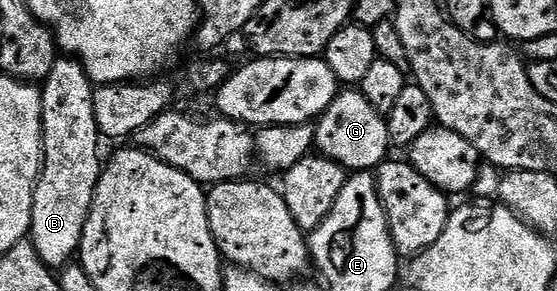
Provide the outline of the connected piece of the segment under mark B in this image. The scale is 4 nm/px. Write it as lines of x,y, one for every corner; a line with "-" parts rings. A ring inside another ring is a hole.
70,55
59,56
41,90
42,173
34,192
28,237
42,262
58,271
71,264
82,248
84,223
88,223
104,157
98,154
100,134
96,127
96,111
92,111
95,86
81,61

